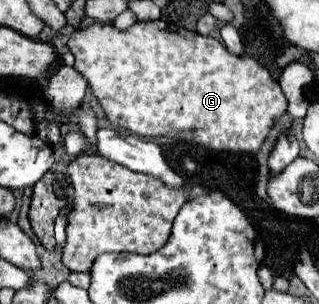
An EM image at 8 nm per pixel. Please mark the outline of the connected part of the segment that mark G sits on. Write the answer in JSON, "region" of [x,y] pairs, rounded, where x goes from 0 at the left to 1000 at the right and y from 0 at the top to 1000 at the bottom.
{"region":[[[486,66],[486,72],[423,72],[417,86],[404,86],[398,99],[367,99],[348,72],[292,72],[266,92],[235,99],[216,118],[210,151],[235,188],[235,230],[273,263],[279,289],[292,296],[292,316],[304,329],[304,342],[329,362],[335,395],[361,414],[361,421],[386,421],[423,447],[455,447],[455,454],[492,454],[492,447],[524,447],[536,434],[605,434],[605,474],[611,480],[636,480],[655,487],[668,500],[712,500],[712,507],[793,507],[812,500],[831,454],[843,447],[856,401],[887,382],[900,368],[900,322],[887,316],[887,296],[875,289],[875,270],[850,250],[850,237],[818,217],[806,197],[781,191],[781,184],[737,184],[724,178],[687,132],[661,125],[661,118],[630,118],[618,105],[592,105],[580,92],[567,92],[561,112],[561,86],[549,86],[542,72],[517,72],[517,66]]]}

